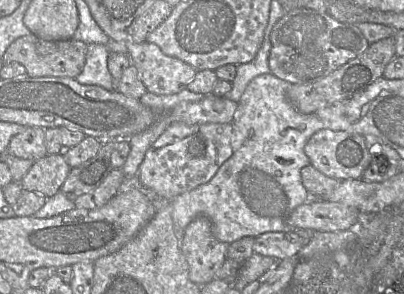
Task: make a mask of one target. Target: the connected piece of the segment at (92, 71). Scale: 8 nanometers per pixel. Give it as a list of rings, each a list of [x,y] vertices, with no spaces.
[[[89,44],[85,66],[76,80],[82,85],[96,85],[107,90],[116,89],[115,81],[108,69],[109,54],[107,45]]]

